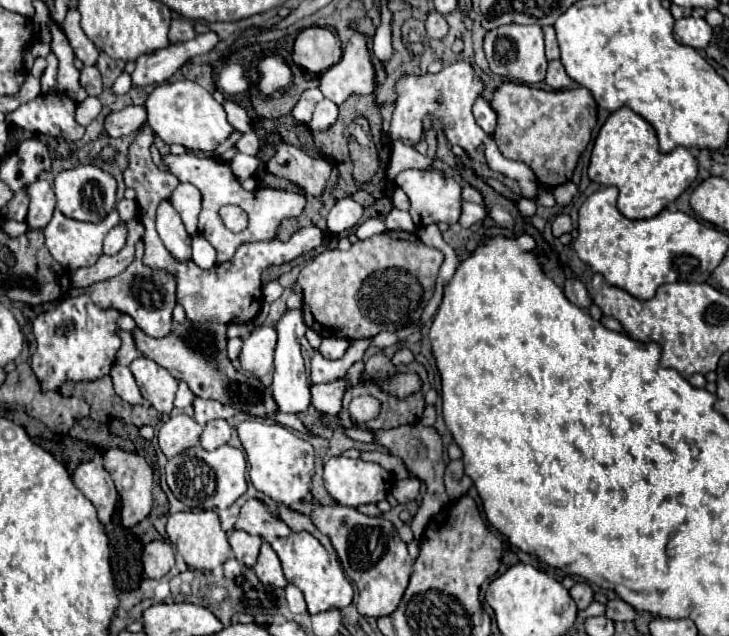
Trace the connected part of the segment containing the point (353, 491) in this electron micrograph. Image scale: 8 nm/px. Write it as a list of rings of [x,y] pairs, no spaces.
[[[337,456],[337,458],[329,458],[323,470],[323,482],[325,482],[325,490],[329,492],[329,496],[341,504],[341,506],[351,506],[357,508],[361,504],[377,504],[381,500],[387,498],[391,486],[393,486],[393,476],[381,468],[375,462],[365,462],[365,460],[351,460],[345,456]]]

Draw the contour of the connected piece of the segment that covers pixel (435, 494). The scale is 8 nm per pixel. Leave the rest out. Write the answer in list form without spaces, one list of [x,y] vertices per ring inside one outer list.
[[[423,424],[401,426],[401,428],[391,428],[391,430],[373,430],[373,434],[375,434],[375,440],[373,440],[375,444],[387,448],[389,454],[401,458],[405,468],[409,470],[409,474],[413,474],[415,478],[423,480],[425,486],[427,486],[423,504],[421,504],[419,512],[413,516],[413,520],[411,520],[411,530],[415,534],[415,540],[421,540],[421,534],[423,534],[425,526],[429,524],[429,520],[433,516],[437,516],[437,512],[441,512],[441,508],[445,508],[445,504],[449,502],[449,498],[445,494],[445,486],[443,486],[445,464],[443,464],[443,442],[441,442],[441,436],[437,434],[435,428],[425,428]]]

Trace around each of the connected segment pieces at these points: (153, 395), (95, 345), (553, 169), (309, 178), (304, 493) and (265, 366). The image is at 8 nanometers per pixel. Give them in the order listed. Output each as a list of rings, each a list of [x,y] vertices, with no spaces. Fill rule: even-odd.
[[[137,358],[129,366],[135,382],[141,390],[141,396],[151,402],[151,406],[161,412],[169,414],[173,410],[173,398],[177,392],[177,380],[159,364],[149,358]]]
[[[87,296],[65,298],[55,310],[41,312],[33,322],[37,350],[31,358],[31,368],[41,382],[41,388],[45,392],[59,390],[59,386],[69,380],[99,380],[109,374],[121,346],[121,340],[115,334],[117,318],[117,310],[101,310]]]
[[[503,82],[491,96],[491,108],[497,114],[493,140],[499,152],[509,160],[525,162],[537,182],[545,188],[555,188],[571,180],[579,156],[591,140],[591,130],[597,124],[597,104],[587,88],[573,90],[537,90],[525,84]]]
[[[279,142],[275,156],[267,162],[267,172],[297,184],[305,194],[319,198],[327,186],[331,164],[323,158],[311,158],[295,146]]]
[[[259,420],[241,422],[237,426],[237,434],[247,452],[249,478],[259,492],[267,494],[271,500],[287,508],[295,508],[297,504],[309,500],[311,478],[315,470],[315,454],[313,446],[307,440],[291,434],[281,424],[263,424]]]
[[[259,326],[245,340],[243,350],[239,354],[241,368],[267,382],[273,372],[273,350],[275,350],[277,332],[269,326]]]

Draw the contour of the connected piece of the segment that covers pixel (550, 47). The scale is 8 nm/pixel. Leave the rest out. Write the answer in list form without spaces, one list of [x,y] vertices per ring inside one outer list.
[[[545,26],[543,28],[543,34],[545,34],[545,58],[549,62],[551,60],[557,60],[559,58],[559,46],[557,46],[557,40],[555,40],[553,26]]]

